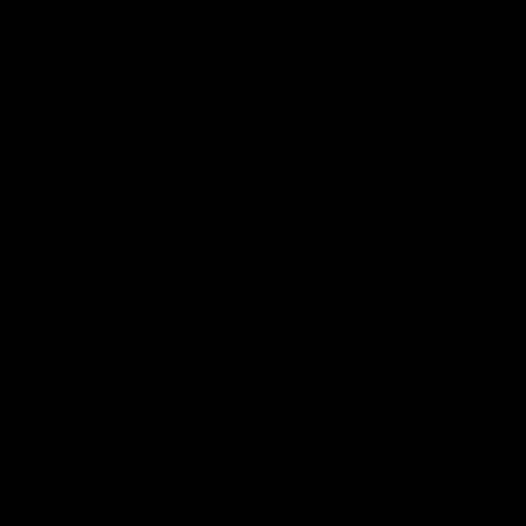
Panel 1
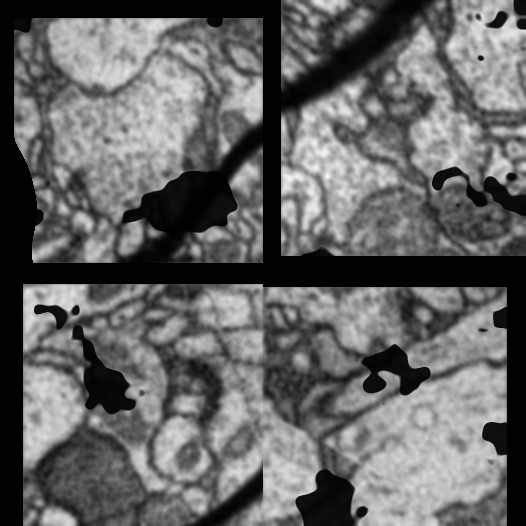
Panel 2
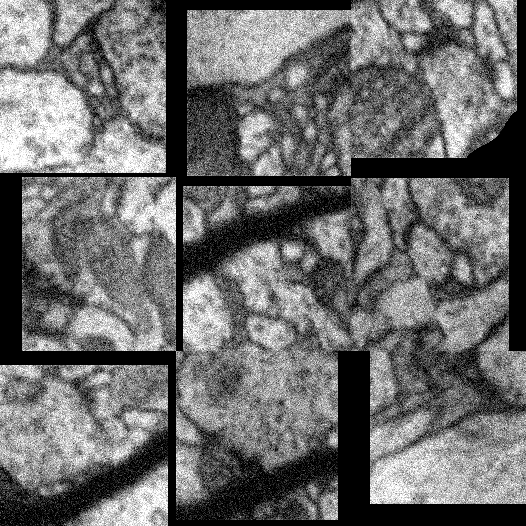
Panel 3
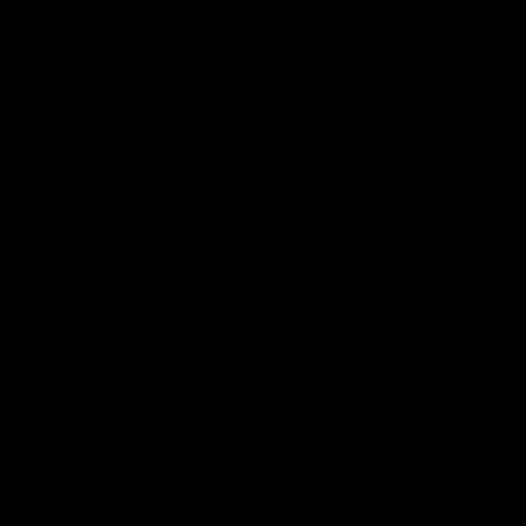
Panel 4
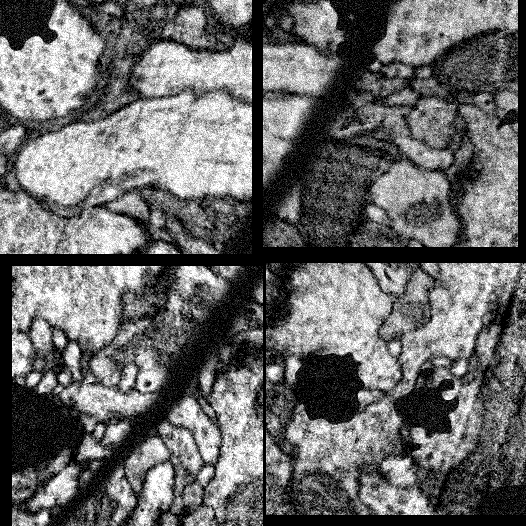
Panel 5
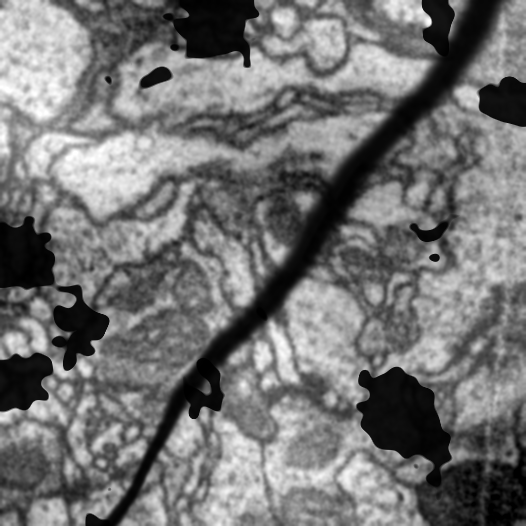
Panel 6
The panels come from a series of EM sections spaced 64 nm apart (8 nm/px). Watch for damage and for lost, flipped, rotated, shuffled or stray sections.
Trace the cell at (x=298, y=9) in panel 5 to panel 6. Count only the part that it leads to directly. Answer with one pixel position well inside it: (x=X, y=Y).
(x=322, y=40)

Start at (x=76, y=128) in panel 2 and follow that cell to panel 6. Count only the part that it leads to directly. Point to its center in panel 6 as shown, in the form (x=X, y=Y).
(x=77, y=251)

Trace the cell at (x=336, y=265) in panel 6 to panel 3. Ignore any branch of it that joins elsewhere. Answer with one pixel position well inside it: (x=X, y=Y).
(x=151, y=381)

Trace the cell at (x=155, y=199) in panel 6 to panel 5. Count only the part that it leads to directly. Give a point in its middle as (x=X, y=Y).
(x=130, y=202)

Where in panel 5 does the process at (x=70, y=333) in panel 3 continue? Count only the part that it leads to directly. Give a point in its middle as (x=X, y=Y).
(x=416, y=201)

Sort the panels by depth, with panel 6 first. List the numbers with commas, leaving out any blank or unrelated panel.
6, 5, 2, 3

